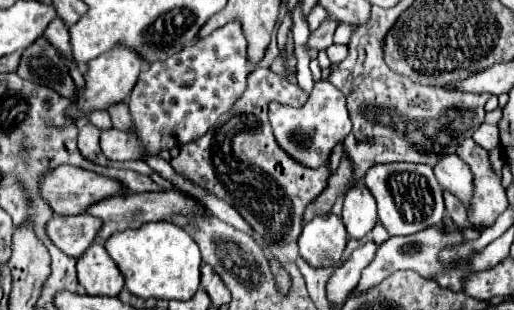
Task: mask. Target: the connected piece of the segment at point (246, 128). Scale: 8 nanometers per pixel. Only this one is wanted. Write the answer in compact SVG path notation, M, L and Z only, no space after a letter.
M257 67L248 76L248 88L240 102L232 108L230 114L224 114L214 128L208 130L204 138L198 138L196 142L182 146L182 168L174 168L176 174L182 178L188 178L192 184L202 186L210 194L216 194L218 198L224 198L224 202L236 206L240 210L240 216L256 230L264 242L280 248L286 244L292 244L298 240L302 226L304 226L304 210L308 204L312 204L320 192L326 188L326 182L330 178L330 160L324 162L324 166L310 168L302 162L292 160L290 154L284 154L280 146L276 146L276 138L272 136L272 126L268 122L268 102L278 100L282 104L290 106L302 106L306 102L306 94L300 90L300 86L290 84L284 76L273 73L268 68Z

